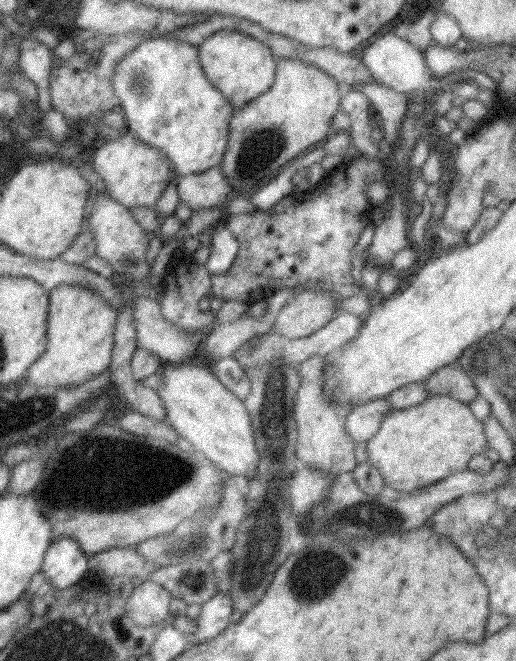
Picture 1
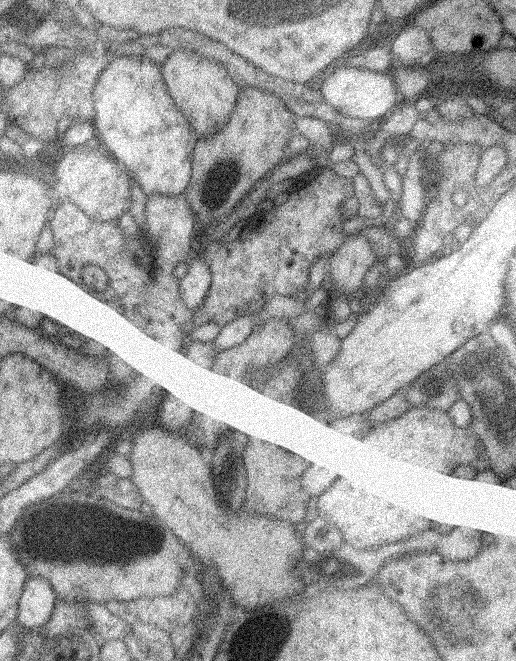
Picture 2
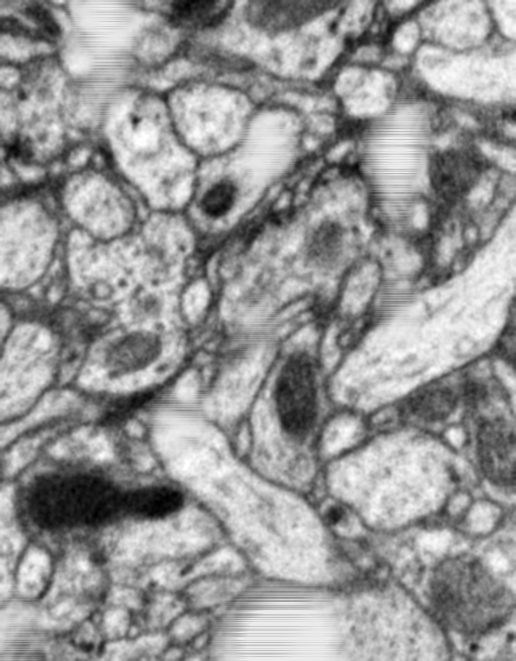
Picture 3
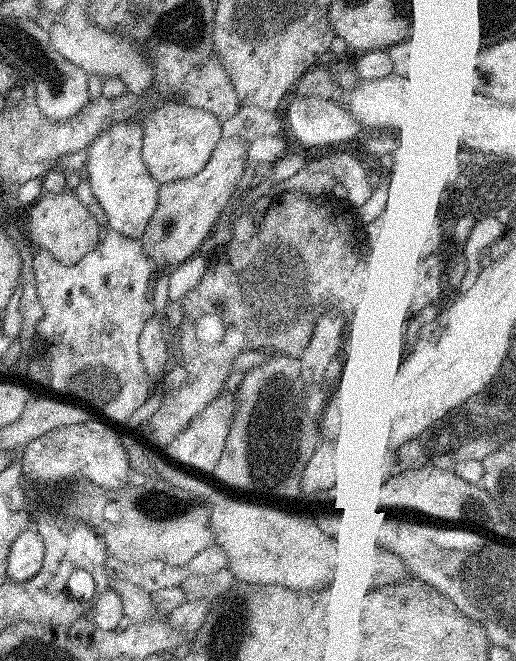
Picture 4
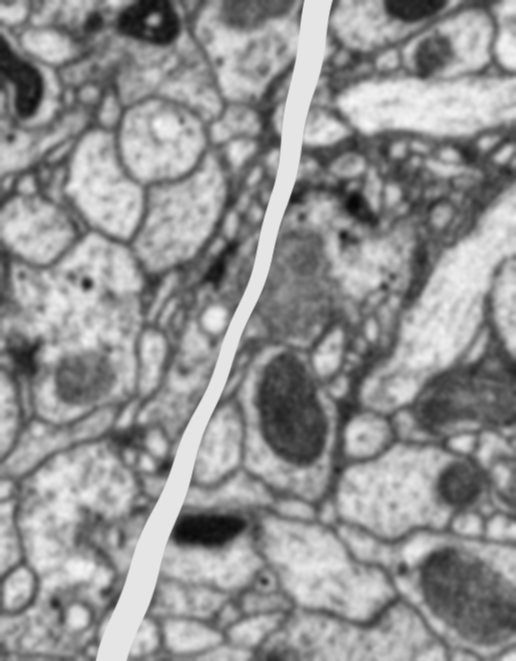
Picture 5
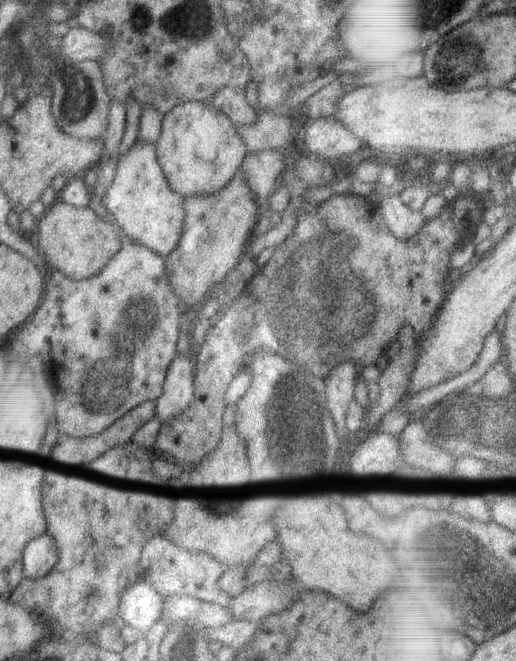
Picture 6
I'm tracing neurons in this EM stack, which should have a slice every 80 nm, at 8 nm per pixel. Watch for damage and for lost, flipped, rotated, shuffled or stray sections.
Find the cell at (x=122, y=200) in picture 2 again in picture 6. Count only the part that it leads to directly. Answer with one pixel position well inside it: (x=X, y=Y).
(x=73, y=241)

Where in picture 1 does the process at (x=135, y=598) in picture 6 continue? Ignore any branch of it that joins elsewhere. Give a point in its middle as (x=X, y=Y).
(x=147, y=605)

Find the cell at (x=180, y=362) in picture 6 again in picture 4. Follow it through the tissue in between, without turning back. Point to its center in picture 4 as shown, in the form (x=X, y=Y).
(x=152, y=344)

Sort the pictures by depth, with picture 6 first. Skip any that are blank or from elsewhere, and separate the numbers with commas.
6, 5, 4, 3, 2, 1

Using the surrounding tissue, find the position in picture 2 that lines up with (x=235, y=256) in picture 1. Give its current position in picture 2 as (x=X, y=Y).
(x=209, y=278)

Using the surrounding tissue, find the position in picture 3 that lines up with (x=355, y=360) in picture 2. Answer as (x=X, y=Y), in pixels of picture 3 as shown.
(x=348, y=367)

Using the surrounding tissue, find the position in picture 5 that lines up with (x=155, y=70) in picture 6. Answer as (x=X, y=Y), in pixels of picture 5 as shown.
(x=113, y=70)

